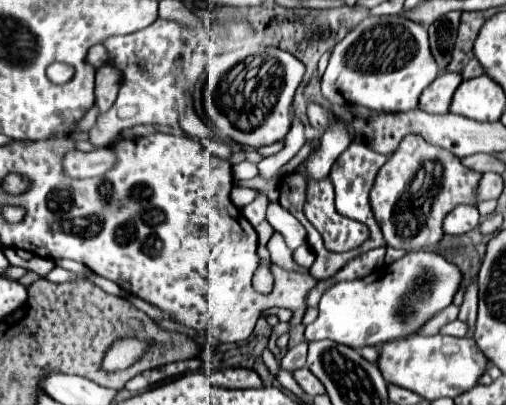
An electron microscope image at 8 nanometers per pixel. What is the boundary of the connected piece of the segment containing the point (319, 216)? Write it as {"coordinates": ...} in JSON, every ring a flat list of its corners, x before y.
{"coordinates":[[299,165,295,169,295,173,303,175,307,179,307,199,305,199,305,205,303,205,303,213,311,221,311,225,317,227,317,231,321,233,321,237,325,241,325,247,329,251,349,251,349,249,359,247,363,243,363,239,369,237,369,229,359,221,353,221,353,219,347,219,343,215,333,213,333,183,331,183,331,179,325,177,321,181,315,181,309,175,305,165]]}

